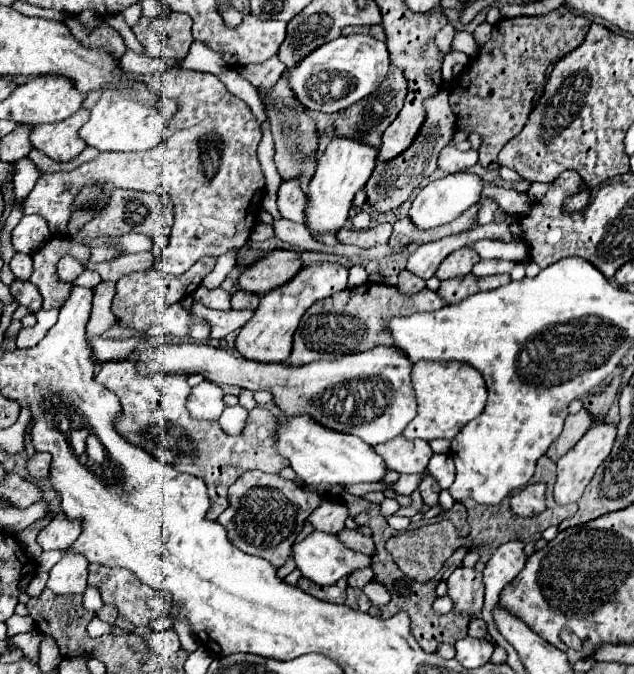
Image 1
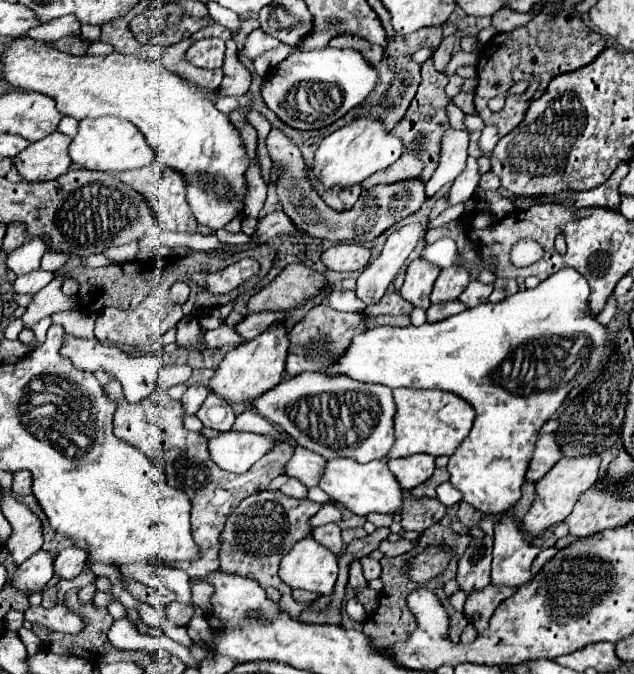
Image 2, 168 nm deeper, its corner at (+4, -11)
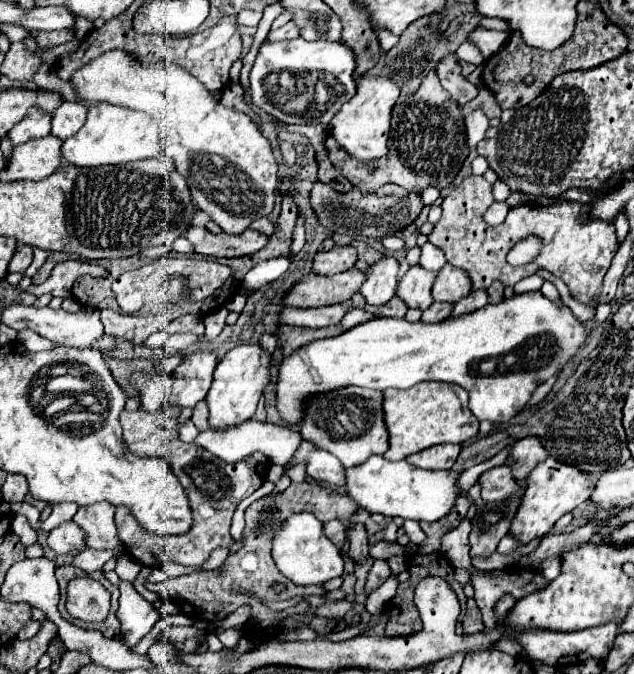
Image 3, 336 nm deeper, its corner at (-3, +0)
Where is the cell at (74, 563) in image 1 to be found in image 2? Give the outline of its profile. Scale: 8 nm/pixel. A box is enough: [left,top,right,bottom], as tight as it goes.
[55,545,87,579]

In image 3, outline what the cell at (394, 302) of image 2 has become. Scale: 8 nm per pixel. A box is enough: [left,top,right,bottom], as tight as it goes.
[364,296,406,318]

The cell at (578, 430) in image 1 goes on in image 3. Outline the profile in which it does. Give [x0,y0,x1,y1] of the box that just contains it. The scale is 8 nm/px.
[506,436,548,482]

